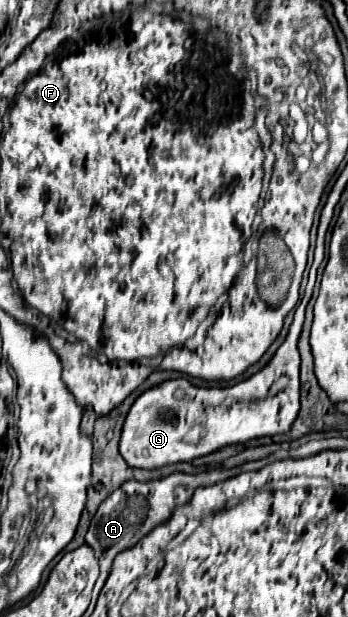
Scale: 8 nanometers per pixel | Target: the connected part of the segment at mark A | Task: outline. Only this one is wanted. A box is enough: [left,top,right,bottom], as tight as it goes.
[87,452,285,588]

